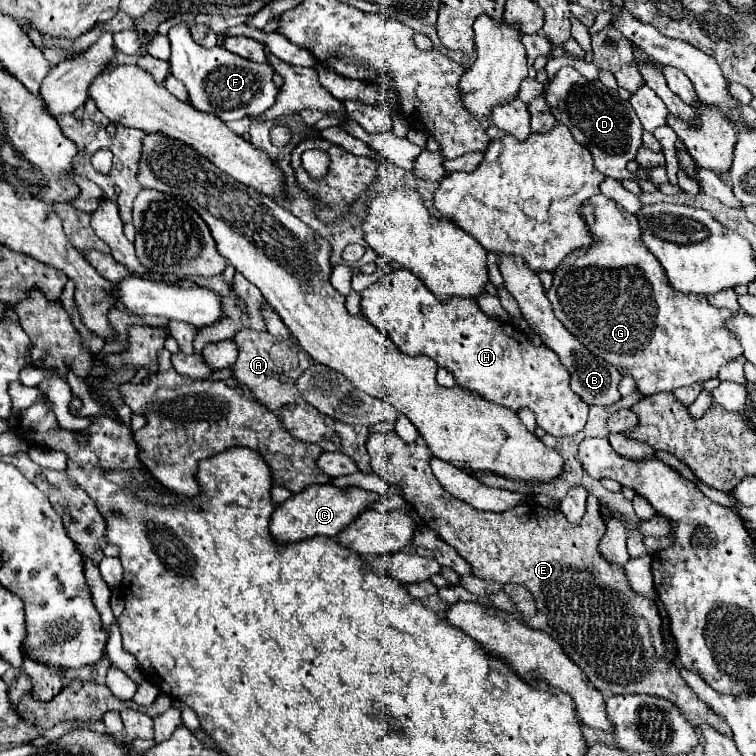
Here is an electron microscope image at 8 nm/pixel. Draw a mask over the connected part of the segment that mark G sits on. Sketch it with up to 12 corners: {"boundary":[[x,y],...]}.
{"boundary":[[598,194],[546,292],[642,394],[742,354],[734,314],[682,294],[638,218]]}

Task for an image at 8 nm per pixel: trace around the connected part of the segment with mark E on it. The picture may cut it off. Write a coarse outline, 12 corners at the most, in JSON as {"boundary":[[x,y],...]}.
{"boundary":[[370,436],[372,470],[608,694],[658,694],[728,724],[666,660],[662,620],[598,550],[596,496],[572,524],[448,494],[422,438]]}

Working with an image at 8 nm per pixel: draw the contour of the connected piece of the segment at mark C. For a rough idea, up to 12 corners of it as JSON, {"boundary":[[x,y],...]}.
{"boundary":[[314,484],[280,504],[278,544],[338,536],[380,494]]}

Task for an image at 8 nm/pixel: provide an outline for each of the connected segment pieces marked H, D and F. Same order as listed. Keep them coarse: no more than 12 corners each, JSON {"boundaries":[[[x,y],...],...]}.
{"boundaries":[[[410,270],[362,290],[362,314],[460,388],[530,408],[552,436],[588,404],[548,346],[436,298]],[[564,66],[544,98],[616,180],[642,144],[630,102]],[[186,24],[168,38],[172,76],[190,104],[224,122],[274,104],[274,66],[222,46]]]}

